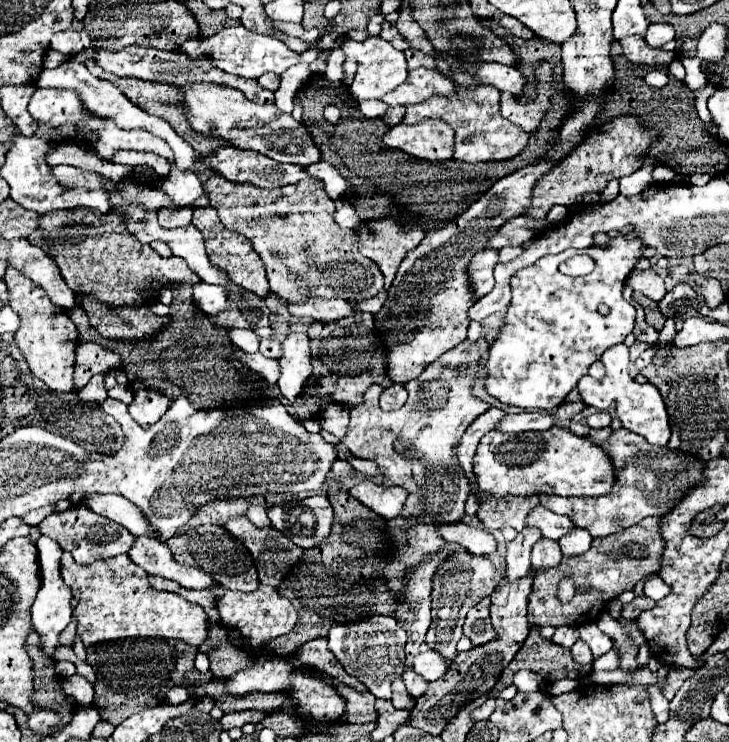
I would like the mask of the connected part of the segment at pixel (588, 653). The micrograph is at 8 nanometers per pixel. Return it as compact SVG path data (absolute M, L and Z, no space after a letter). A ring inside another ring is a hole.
M578 640L570 650L572 650L572 658L574 658L578 664L590 664L590 662L594 660L590 646L588 646L586 642L582 642L582 640Z

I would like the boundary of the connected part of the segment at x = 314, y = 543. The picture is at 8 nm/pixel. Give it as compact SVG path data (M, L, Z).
M312 496L302 502L268 508L268 518L274 528L306 550L320 548L334 524L334 512L326 496Z

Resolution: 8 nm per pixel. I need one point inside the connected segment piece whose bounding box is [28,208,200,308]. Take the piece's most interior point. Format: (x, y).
(97, 255)

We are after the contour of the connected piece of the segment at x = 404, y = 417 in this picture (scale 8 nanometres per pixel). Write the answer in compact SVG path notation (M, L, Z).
M464 340L454 346L454 350L442 354L442 358L436 358L432 366L426 366L416 380L408 382L408 400L400 410L382 412L378 398L384 388L380 384L372 384L364 394L364 402L350 408L350 422L342 440L327 431L320 431L326 442L342 443L354 456L374 460L384 476L382 484L398 484L410 492L402 516L386 524L396 554L384 574L388 578L388 586L400 600L404 598L400 580L406 570L444 544L432 524L460 520L464 516L464 502L472 494L470 480L458 462L456 446L466 428L484 410L492 408L472 394L472 384L480 366L478 362L478 344Z

